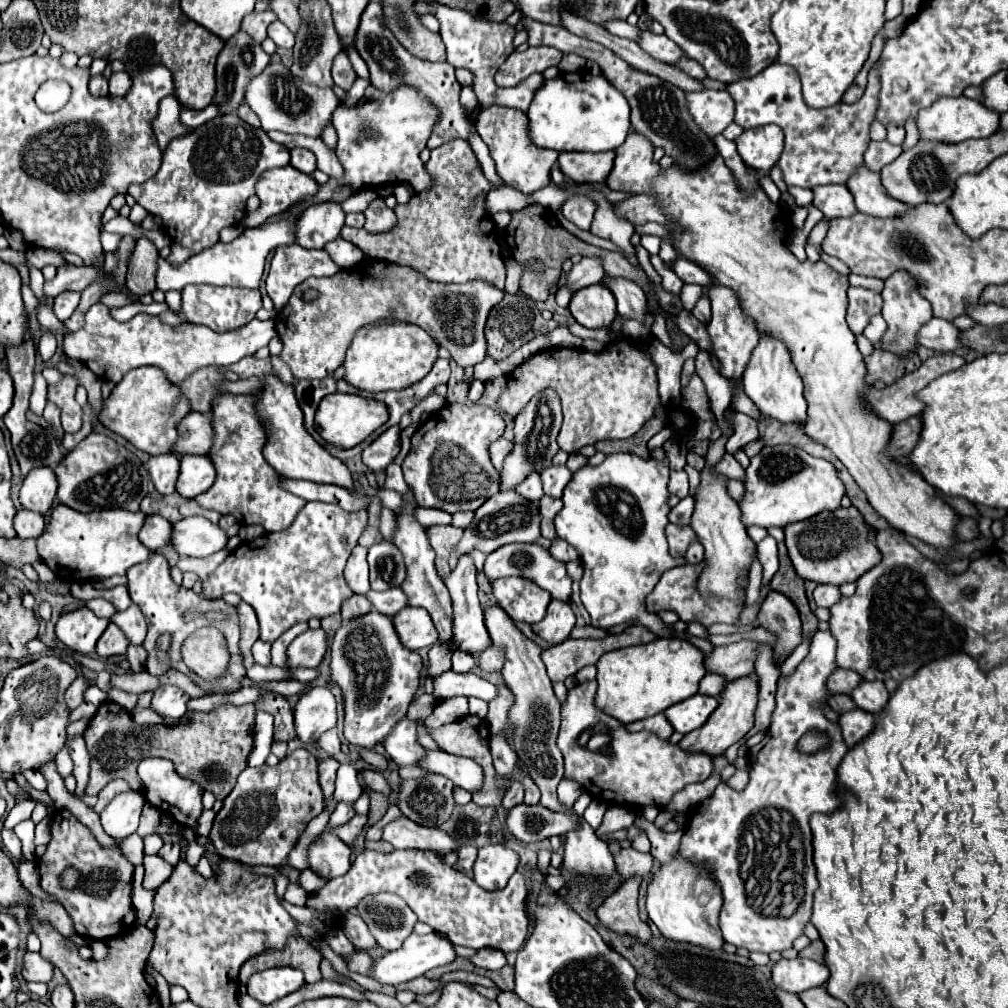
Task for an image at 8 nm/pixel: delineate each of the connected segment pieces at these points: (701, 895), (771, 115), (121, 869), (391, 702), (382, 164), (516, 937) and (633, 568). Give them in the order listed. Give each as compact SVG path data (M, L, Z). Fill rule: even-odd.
M676 855L668 865L662 865L660 871L654 875L652 883L648 885L648 899L646 899L648 917L660 929L660 933L670 941L690 943L702 949L720 951L724 945L718 927L720 907L722 907L720 887L712 881L712 877L704 869L684 861L680 855Z
M776 63L766 67L756 77L728 83L726 91L736 101L734 121L740 127L750 129L768 123L782 127L786 143L780 159L776 161L776 167L782 171L782 179L788 187L814 189L826 183L846 183L862 165L862 155L870 143L870 123L874 121L876 93L880 91L876 65L870 69L864 95L852 105L836 103L824 109L804 107L796 69Z
M56 811L52 817L52 841L46 853L36 861L40 871L40 887L46 893L58 897L64 909L74 919L76 933L88 939L106 939L118 935L122 929L136 923L136 911L130 899L134 865L122 855L120 847L102 847L86 825L82 825L72 813ZM66 869L78 869L82 879L74 889L60 885L60 875Z
M370 611L364 617L342 623L330 645L332 677L344 693L344 737L362 749L372 749L380 743L392 725L406 715L416 689L420 685L422 659L408 651L396 637L392 619Z
M368 85L364 95L366 97L356 107L348 109L340 105L336 109L336 115L332 115L332 125L338 133L336 155L344 167L344 179L330 179L326 185L322 185L316 197L304 201L344 201L350 195L350 189L360 189L360 185L374 189L380 185L410 183L414 191L432 189L432 175L420 161L420 151L426 147L432 125L436 123L436 111L432 105L424 101L424 95L420 91L414 91L406 85L390 95L380 93Z
M396 849L392 853L362 851L352 863L346 877L326 881L324 887L310 893L306 907L324 915L336 927L342 927L342 919L348 909L356 907L366 895L372 893L396 893L418 915L418 921L430 925L434 931L446 935L454 945L472 949L492 947L504 953L518 951L529 936L530 919L526 915L528 883L522 869L518 869L508 885L500 891L486 891L476 885L466 873L446 865L436 851Z
M612 453L606 455L606 459L596 467L584 465L582 469L578 469L564 489L564 507L554 521L556 533L580 551L580 561L584 567L584 577L580 581L580 599L590 613L594 627L608 629L612 625L630 623L644 625L648 631L658 635L670 635L668 627L664 627L660 617L646 611L646 597L652 593L662 573L676 565L682 565L680 559L674 559L670 555L664 533L670 513L670 505L666 499L670 495L666 493L668 473L670 469L654 457L644 459L632 453Z

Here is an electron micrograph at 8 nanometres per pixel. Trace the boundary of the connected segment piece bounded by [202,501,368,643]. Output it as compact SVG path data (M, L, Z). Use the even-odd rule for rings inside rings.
M306 503L306 507L296 515L296 521L280 531L280 533L266 533L260 539L246 541L235 549L228 559L202 583L202 595L206 599L220 599L226 593L240 595L246 603L250 603L260 621L260 639L274 643L284 631L288 631L298 621L306 621L310 617L326 617L332 613L340 613L342 603L350 599L354 593L344 579L344 567L358 543L362 529L366 527L366 509L348 513L330 503Z

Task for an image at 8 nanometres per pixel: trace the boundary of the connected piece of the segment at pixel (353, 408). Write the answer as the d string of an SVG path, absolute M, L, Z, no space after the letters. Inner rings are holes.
M332 393L326 395L316 411L316 425L318 425L318 433L322 435L324 441L342 447L342 449L350 449L356 447L358 443L362 443L366 437L370 437L378 427L382 427L388 421L388 407L382 401L376 399L366 399L360 395L344 395L344 393Z

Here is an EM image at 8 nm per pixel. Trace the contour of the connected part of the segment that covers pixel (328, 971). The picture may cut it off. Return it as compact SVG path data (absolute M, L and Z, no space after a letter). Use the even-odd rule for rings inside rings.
M322 959L322 961L320 961L320 973L322 973L322 977L328 979L328 981L336 981L336 983L342 983L342 985L348 985L348 987L352 987L352 989L358 989L358 991L366 993L366 989L364 989L362 985L358 985L356 981L346 979L346 977L342 977L340 973L336 973L334 967L332 967L332 963L330 963L328 959Z

